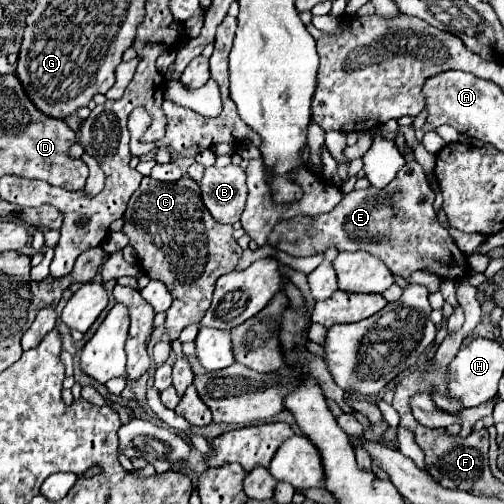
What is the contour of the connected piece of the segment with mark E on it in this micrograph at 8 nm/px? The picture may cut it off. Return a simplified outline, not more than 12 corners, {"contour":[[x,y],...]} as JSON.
{"contour":[[411,160],[383,190],[345,194],[329,214],[279,222],[291,256],[331,246],[379,256],[393,274],[467,274]]}

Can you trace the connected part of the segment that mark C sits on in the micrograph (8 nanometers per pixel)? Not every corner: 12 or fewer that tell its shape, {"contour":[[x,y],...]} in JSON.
{"contour":[[143,178],[123,232],[173,296],[171,340],[201,322],[243,252],[199,184]]}

